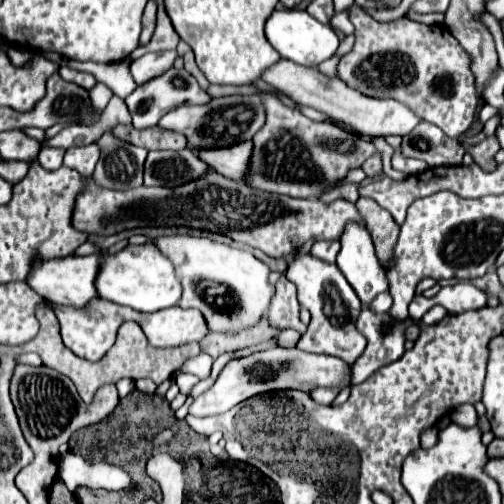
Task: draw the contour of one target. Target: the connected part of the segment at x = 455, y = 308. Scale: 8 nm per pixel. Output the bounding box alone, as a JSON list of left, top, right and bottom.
[434,283,486,315]

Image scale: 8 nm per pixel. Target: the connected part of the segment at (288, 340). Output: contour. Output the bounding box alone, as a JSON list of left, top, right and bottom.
[278,329,300,347]

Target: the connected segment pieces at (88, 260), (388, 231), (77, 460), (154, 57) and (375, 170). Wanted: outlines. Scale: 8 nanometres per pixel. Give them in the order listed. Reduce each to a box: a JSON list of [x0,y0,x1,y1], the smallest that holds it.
[[26,255,100,307],[356,197,400,267],[60,451,132,493],[130,51,176,85],[362,153,382,177]]

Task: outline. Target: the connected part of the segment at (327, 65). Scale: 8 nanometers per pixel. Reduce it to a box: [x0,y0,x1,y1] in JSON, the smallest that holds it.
[316,55,340,77]

